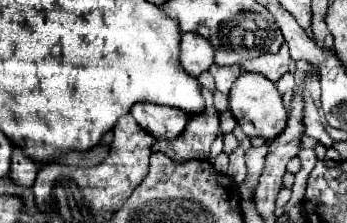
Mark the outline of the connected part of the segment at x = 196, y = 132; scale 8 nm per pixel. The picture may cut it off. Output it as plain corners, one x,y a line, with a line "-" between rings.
201,87
201,95
205,99
205,109
189,115
189,123
177,139
155,141
153,151
161,151
177,161
209,157
209,147
219,135
219,111
215,109
213,93
207,87

